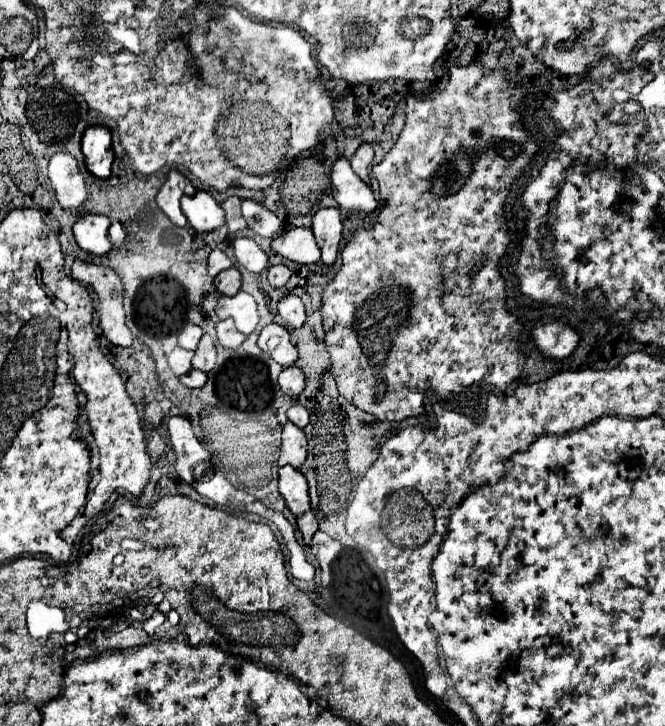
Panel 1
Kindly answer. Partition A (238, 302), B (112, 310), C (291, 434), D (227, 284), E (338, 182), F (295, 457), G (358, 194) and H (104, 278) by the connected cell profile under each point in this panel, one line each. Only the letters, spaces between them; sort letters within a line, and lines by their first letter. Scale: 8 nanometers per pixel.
A
B H
C F
D
E G

